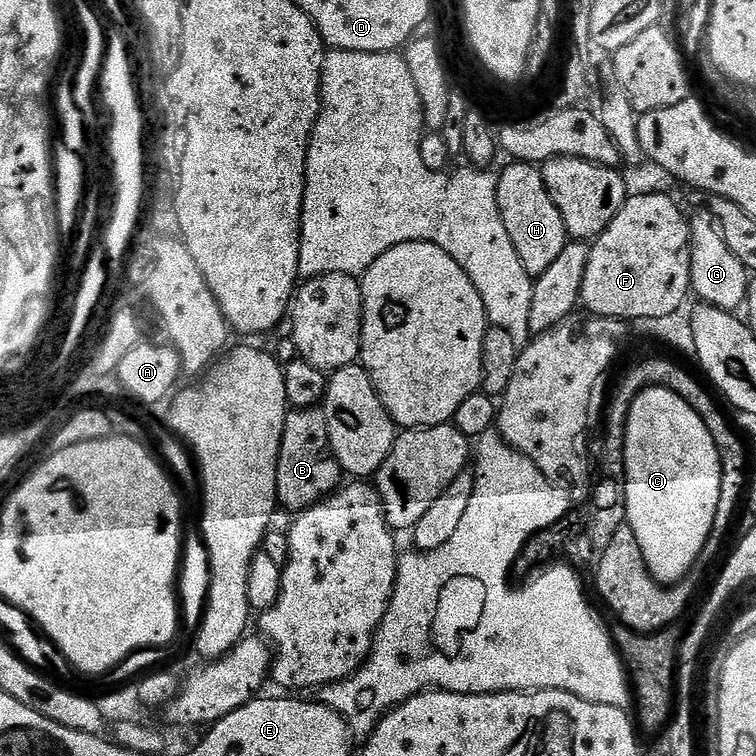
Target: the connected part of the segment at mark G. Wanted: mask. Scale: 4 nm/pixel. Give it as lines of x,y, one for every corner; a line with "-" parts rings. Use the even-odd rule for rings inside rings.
707,214
692,216
692,257
690,258
691,291
697,301
721,308
723,312
735,313
745,307
748,299
750,273
746,265
734,258
730,246
726,246
726,238
722,238
720,227

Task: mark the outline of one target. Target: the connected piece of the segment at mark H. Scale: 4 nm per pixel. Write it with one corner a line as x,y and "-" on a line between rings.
523,162
509,165
504,173
501,171
496,177
498,210
502,214
502,222
506,222
510,242
514,242
514,250
518,250
518,258
522,258
522,266
526,266
526,274
535,278
546,274
547,268
569,244
570,237
562,222
562,214
558,214
558,206
554,206
554,198
550,198
546,190
540,168

